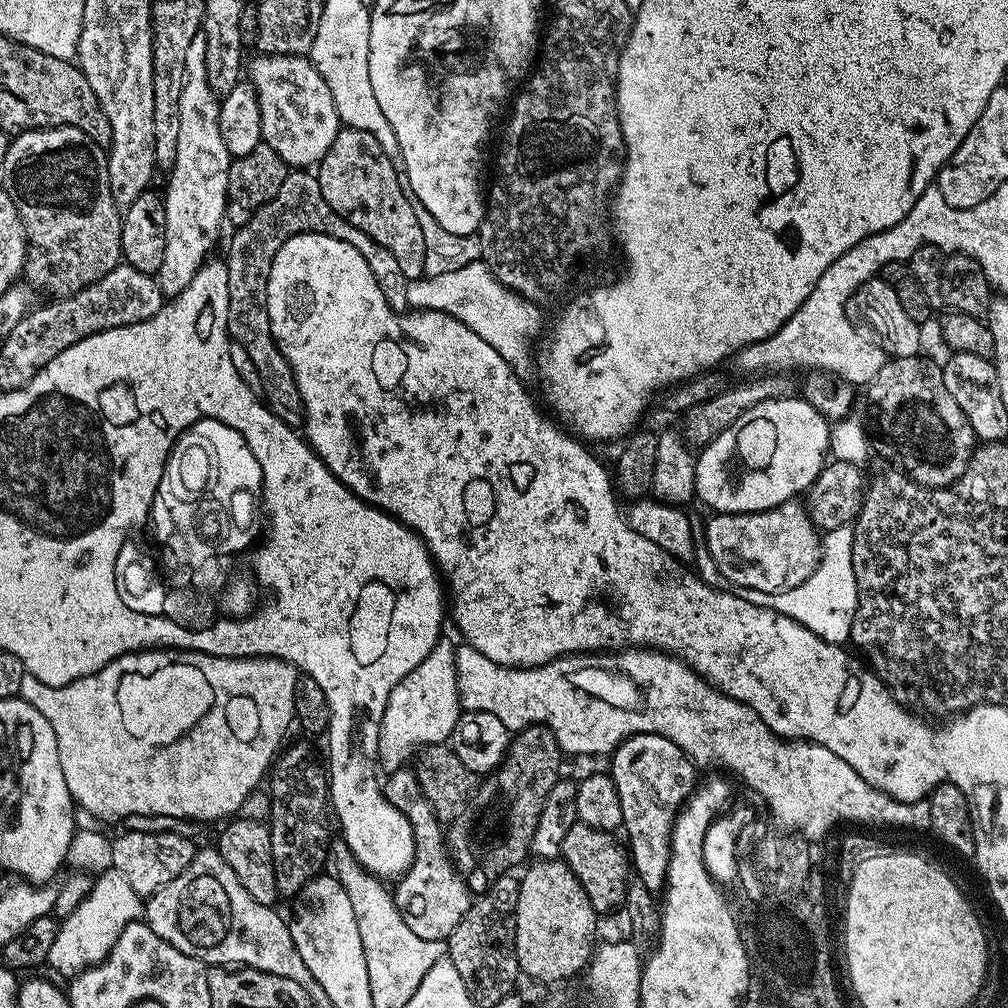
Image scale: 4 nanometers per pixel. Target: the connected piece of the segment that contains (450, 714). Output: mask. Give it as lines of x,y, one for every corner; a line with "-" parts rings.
448,638
430,650
422,662
413,664
410,674
398,682
398,686
390,688
390,698
386,702
386,710
382,712
380,741
378,753
409,752
415,753
425,744
442,744
452,739
452,732
460,720
462,705
460,691
456,681
456,654

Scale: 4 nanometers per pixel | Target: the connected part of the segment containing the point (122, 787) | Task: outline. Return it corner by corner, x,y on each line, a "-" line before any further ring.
153,649
143,652
127,652
114,662
110,662
102,670
90,674
86,678
78,678
66,686
50,686
38,678
27,674
22,678
20,699
26,701
54,730
56,739
56,760
62,766
62,778
66,778
66,786
70,790
73,801
80,804
92,816
100,820
120,820
123,816
169,816
172,820
220,820
227,821
239,813
242,802
246,802
249,794
261,787
262,781
270,772
270,756
281,751
285,743
284,735
288,727
293,727
296,711
297,668
276,660
273,656
208,656
204,652
190,652
179,649

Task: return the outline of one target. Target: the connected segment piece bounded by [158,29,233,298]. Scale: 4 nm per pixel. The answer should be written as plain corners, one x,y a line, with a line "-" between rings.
200,29
190,42
188,53
186,54
186,73
183,78
182,98
178,98
178,154
174,166
167,173
168,189
163,189
164,205
166,206
166,254
162,258
162,266
158,273
158,283
161,292
165,297
171,298
178,295
186,286
190,286
190,280
198,274
198,270
203,266
204,261
213,255
212,247
216,244
216,239
220,236
220,227
226,224
226,209
228,207
228,167
232,164
233,157
228,155
228,147
220,133
220,100
214,94
210,82
206,76
206,34

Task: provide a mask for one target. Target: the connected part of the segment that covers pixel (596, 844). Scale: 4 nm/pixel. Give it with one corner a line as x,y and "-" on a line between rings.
577,822
566,834
566,842
562,849
562,859
569,864
590,902
598,914
612,912
616,907
623,905
626,900
626,885
630,877
630,856
625,845
615,840
616,836
602,829
594,829
591,826

